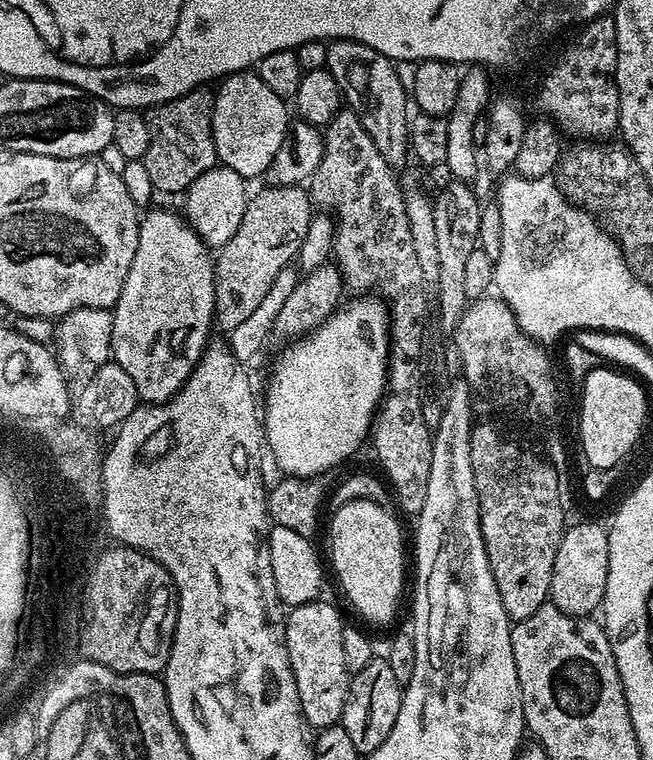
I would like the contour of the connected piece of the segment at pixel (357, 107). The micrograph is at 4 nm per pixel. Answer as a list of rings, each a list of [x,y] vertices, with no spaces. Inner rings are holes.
[[[334,40],[328,44],[326,67],[338,82],[343,103],[359,118],[370,138],[374,138],[374,146],[382,150],[389,164],[399,165],[410,147],[408,140],[410,96],[403,90],[395,63],[362,42]]]

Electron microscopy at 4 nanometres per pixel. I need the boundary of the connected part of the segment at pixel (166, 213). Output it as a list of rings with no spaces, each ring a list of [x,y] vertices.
[[[151,208],[141,215],[138,250],[134,250],[134,262],[130,262],[126,282],[122,282],[122,294],[118,294],[118,302],[110,312],[111,359],[130,374],[144,404],[165,404],[188,381],[210,343],[208,335],[214,332],[216,315],[216,273],[213,253],[187,219],[179,211]]]

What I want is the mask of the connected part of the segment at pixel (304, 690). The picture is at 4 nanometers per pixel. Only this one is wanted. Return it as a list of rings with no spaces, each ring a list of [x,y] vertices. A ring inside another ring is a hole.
[[[317,598],[297,604],[287,613],[286,650],[290,654],[290,666],[294,670],[294,682],[298,682],[298,702],[302,706],[302,714],[313,730],[328,728],[332,724],[339,724],[344,703],[348,697],[350,673],[346,666],[346,653],[342,650],[342,636],[346,621],[340,617],[340,612],[325,598]]]

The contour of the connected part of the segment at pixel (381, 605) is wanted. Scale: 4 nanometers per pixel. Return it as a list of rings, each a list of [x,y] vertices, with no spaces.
[[[373,500],[346,502],[346,506],[331,513],[332,521],[328,524],[328,540],[332,543],[332,568],[336,571],[336,580],[345,598],[352,603],[353,610],[372,624],[390,623],[396,616],[396,607],[404,592],[404,532],[386,509],[384,504],[376,504]]]

